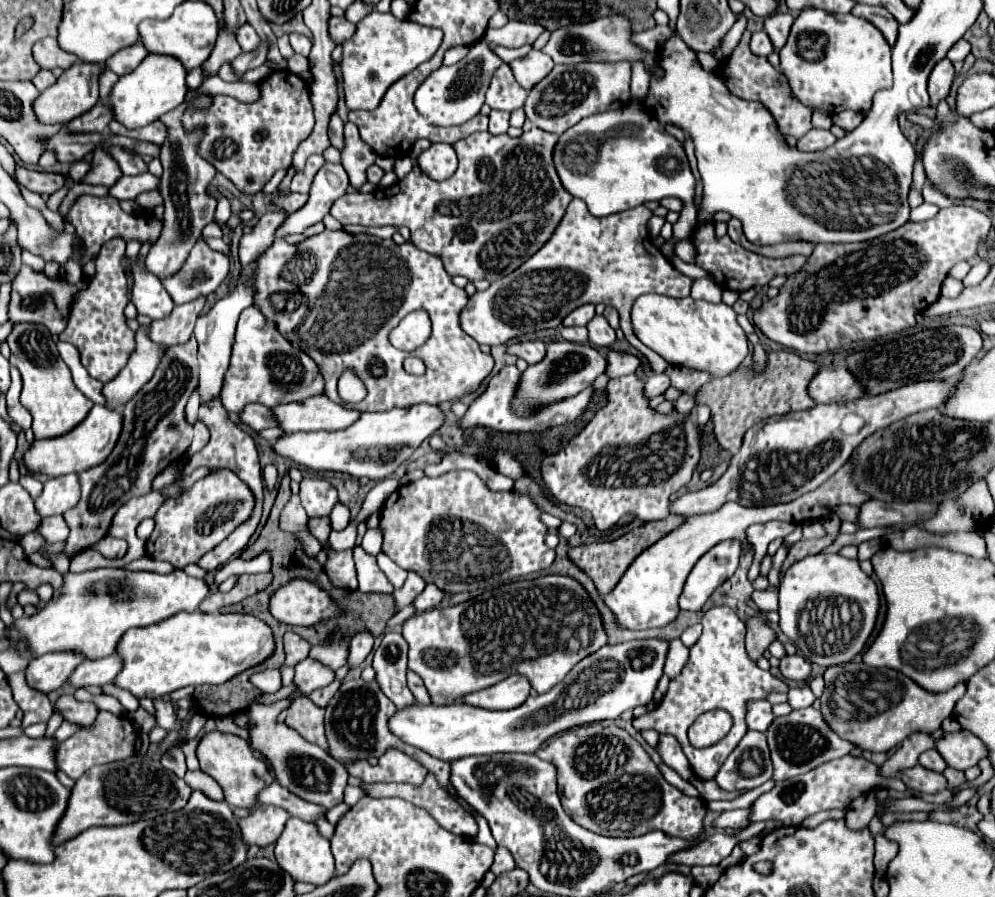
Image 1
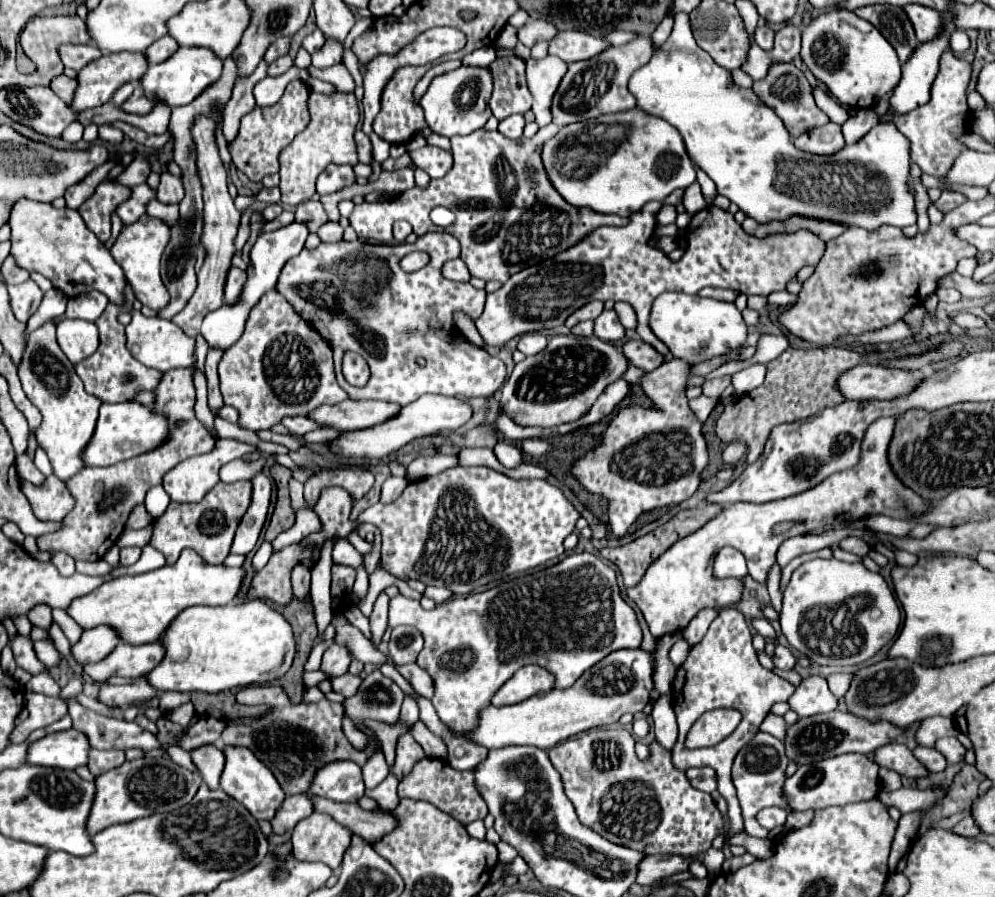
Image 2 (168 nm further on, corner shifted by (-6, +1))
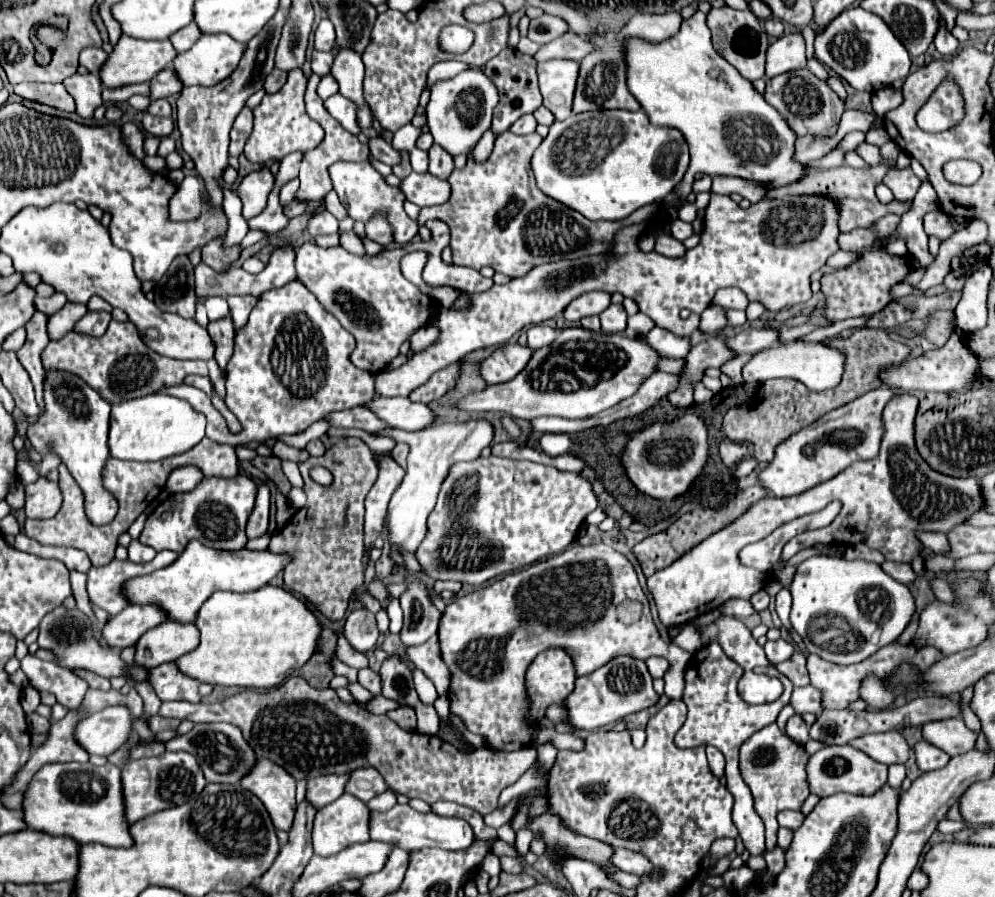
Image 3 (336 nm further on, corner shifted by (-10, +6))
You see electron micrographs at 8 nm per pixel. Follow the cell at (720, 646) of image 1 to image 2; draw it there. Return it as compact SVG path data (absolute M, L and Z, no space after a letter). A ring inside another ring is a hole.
M736 607L722 609L720 615L712 621L708 633L704 639L690 649L688 659L678 667L674 683L672 683L672 695L674 695L674 711L678 717L678 741L672 749L672 761L678 769L686 771L691 767L704 767L710 765L716 769L718 775L718 791L728 801L728 819L730 819L730 831L728 837L742 833L742 811L738 805L736 789L730 777L732 761L736 753L760 731L760 723L770 713L774 703L788 701L788 697L794 693L794 685L786 679L774 675L772 671L764 669L758 663L756 651L752 647L752 635L748 629L748 623L744 615ZM712 709L738 709L742 713L740 725L730 733L724 741L710 749L686 749L684 739L688 729L694 725L694 721Z

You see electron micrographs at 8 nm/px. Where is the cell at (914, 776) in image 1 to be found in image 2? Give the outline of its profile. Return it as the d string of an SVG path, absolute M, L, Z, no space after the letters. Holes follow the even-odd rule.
M890 743L874 751L874 763L886 769L892 769L900 775L906 775L910 779L928 775L928 771L920 765L920 761L912 755L912 751L902 743Z

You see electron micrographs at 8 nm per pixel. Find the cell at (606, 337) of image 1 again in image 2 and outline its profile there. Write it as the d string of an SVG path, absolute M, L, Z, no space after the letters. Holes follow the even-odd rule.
M602 311L594 321L594 335L608 343L618 343L624 339L624 327L618 321L616 311Z

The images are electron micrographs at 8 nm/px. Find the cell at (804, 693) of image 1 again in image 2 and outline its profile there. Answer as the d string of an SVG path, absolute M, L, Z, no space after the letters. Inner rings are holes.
M808 677L800 683L794 695L788 699L792 711L800 717L812 717L818 713L830 713L838 709L838 699L828 689L824 677Z

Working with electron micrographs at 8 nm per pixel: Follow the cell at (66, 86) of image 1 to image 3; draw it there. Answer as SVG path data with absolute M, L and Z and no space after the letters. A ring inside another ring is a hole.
M120 36L118 44L114 46L112 54L106 58L106 62L100 68L100 80L104 88L122 88L128 84L142 84L154 78L162 68L166 68L172 58L176 56L170 40L134 40L130 36Z

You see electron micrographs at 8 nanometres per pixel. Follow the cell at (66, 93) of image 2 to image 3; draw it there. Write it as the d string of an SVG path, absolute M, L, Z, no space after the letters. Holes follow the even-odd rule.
M74 74L64 80L64 86L76 102L76 114L82 120L92 120L94 110L102 104L102 82L98 74Z

